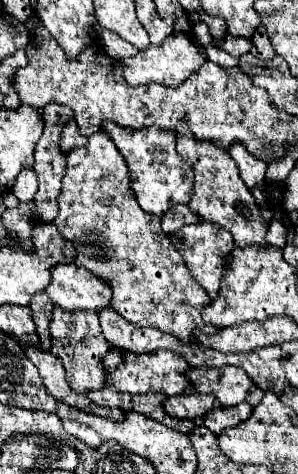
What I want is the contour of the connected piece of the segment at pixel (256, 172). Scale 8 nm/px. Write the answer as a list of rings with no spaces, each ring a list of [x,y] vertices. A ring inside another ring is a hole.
[[[232,145],[232,149],[228,153],[236,161],[236,165],[240,169],[240,177],[250,191],[252,191],[252,187],[258,187],[260,183],[264,183],[264,179],[266,179],[264,175],[266,175],[268,165],[264,165],[254,155],[248,155],[248,151],[242,145]]]

